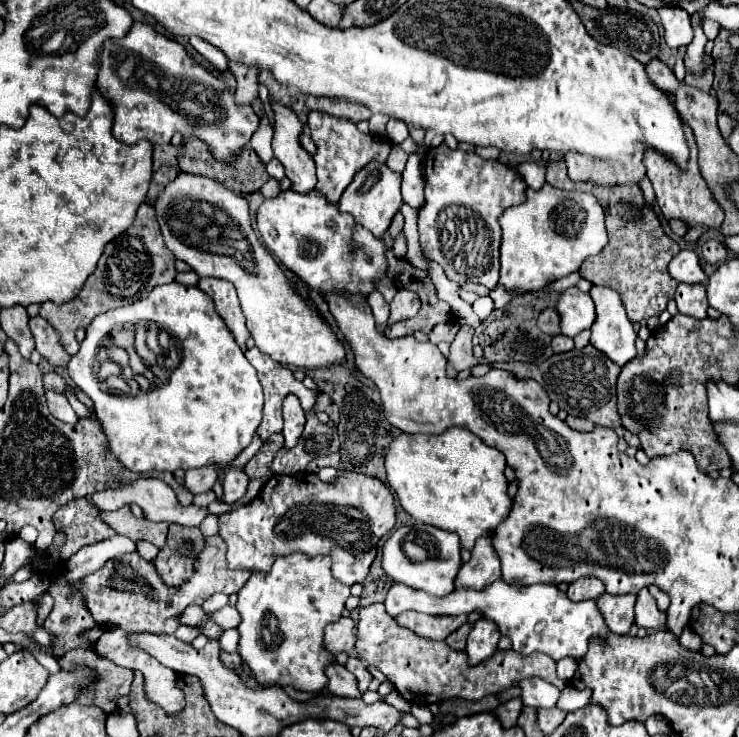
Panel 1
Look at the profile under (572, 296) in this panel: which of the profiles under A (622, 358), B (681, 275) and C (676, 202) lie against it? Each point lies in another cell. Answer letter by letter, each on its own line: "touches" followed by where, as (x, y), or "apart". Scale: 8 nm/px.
A: touches (594, 309)
B: apart
C: apart

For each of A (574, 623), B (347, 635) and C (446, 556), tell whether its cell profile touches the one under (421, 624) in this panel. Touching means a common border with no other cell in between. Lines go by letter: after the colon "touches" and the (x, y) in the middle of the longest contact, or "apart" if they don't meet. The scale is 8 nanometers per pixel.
A: touches (430, 614)
B: apart
C: apart

